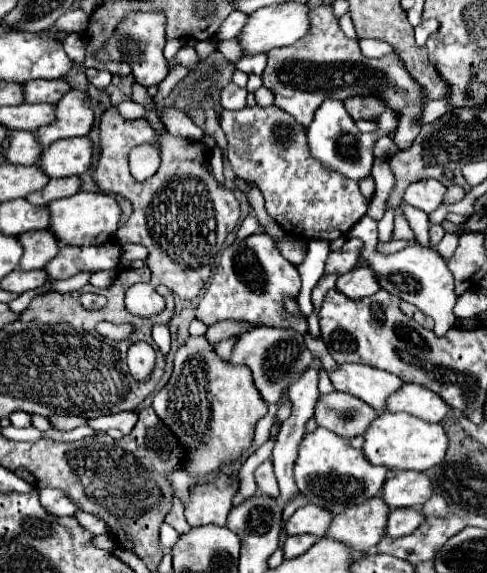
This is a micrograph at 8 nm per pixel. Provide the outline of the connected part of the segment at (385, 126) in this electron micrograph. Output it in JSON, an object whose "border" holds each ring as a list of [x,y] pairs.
{"border":[[[325,100],[321,104],[321,108],[317,108],[317,114],[315,114],[313,122],[307,128],[309,150],[317,160],[321,160],[329,168],[337,170],[339,174],[343,174],[347,178],[353,178],[353,180],[363,180],[365,176],[371,174],[371,168],[373,168],[373,146],[375,146],[377,138],[385,136],[395,126],[397,126],[397,114],[393,114],[393,110],[387,108],[381,114],[381,128],[373,134],[361,134],[355,126],[353,118],[345,110],[343,102]]]}

